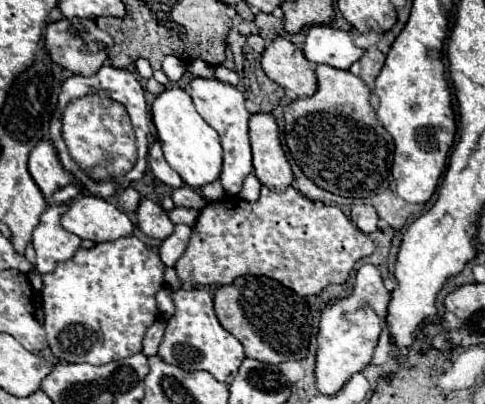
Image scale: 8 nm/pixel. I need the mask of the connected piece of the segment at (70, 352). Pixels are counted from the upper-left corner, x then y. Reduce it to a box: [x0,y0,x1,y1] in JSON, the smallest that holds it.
[42,236,164,364]

